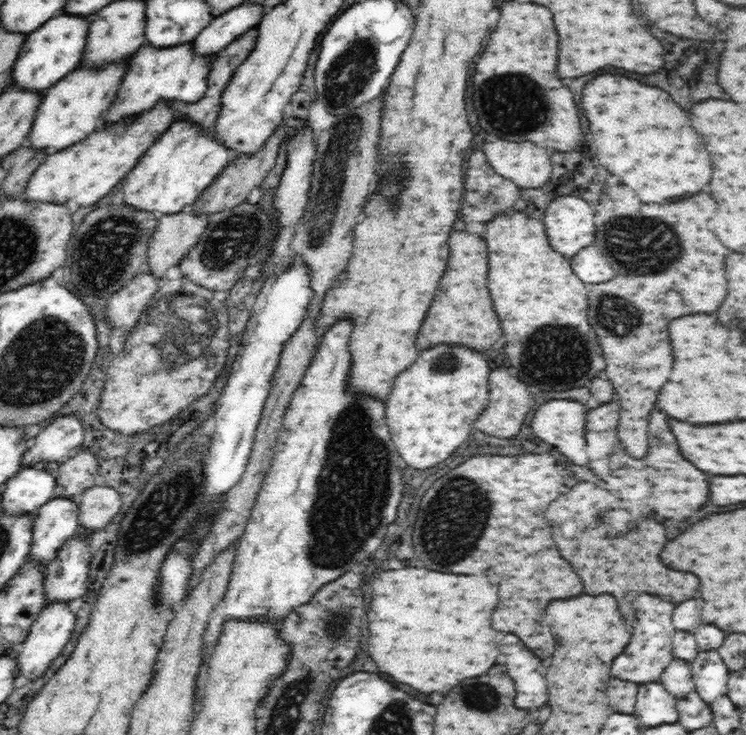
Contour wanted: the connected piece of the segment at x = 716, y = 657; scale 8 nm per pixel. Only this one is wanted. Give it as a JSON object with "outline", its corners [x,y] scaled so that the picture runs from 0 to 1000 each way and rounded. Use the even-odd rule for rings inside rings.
{"outline":[[[960,884],[938,887],[933,898],[925,901],[932,941],[949,958],[975,944],[977,912]]]}

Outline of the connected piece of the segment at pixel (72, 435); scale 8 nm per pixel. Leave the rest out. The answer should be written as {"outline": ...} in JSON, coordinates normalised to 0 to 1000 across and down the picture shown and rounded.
{"outline":[[[76,569],[50,590],[46,607],[36,610],[28,634],[43,637],[64,629],[80,630],[107,610],[113,593],[113,578],[106,569]]]}

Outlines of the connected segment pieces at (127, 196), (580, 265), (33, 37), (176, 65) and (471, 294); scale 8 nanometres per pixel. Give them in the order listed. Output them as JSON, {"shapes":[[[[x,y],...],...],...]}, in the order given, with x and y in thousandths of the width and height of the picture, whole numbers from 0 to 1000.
{"shapes":[[[[233,166],[228,173],[231,177],[220,178],[220,182],[209,189],[164,248],[164,275],[174,278],[177,284],[198,287],[212,294],[247,287],[265,272],[265,267],[284,252],[311,218],[311,204],[298,193],[287,193],[287,188],[279,180],[268,177],[264,169]]],[[[788,335],[777,340],[764,354],[767,354],[767,367],[786,386],[804,386],[823,378],[820,362],[810,354],[807,343],[799,335]]],[[[80,18],[62,27],[54,38],[36,45],[36,54],[21,80],[15,98],[15,114],[35,125],[59,125],[91,103],[106,90],[117,63],[117,46],[121,42],[121,24]]],[[[256,56],[225,65],[206,65],[200,59],[190,61],[176,76],[174,90],[170,91],[153,140],[142,152],[139,169],[166,163],[169,158],[185,158],[188,152],[205,147],[214,136],[244,140],[268,136],[277,121],[277,103],[284,86],[287,76],[261,73]]],[[[609,316],[601,327],[603,335],[603,351],[601,351],[601,370],[592,378],[592,397],[584,400],[579,419],[574,422],[574,430],[568,435],[568,446],[563,446],[560,454],[560,473],[576,473],[579,468],[592,465],[611,465],[611,468],[627,468],[627,473],[643,473],[643,479],[651,479],[662,471],[662,463],[670,457],[670,441],[662,433],[662,416],[660,405],[651,392],[654,381],[654,340],[651,329],[627,316]]]]}

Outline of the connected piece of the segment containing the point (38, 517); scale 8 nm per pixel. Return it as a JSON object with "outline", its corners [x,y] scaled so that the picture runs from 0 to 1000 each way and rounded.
{"outline":[[[71,676],[46,701],[38,761],[63,770],[107,721],[105,679]]]}

